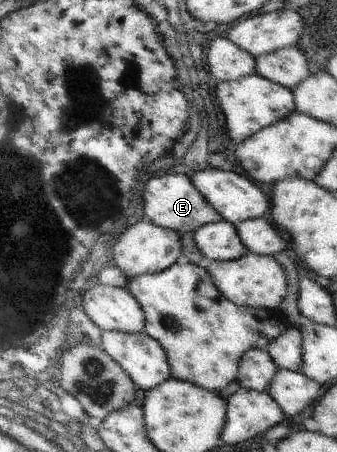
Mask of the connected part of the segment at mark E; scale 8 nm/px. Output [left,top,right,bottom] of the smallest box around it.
[144,174,223,234]

